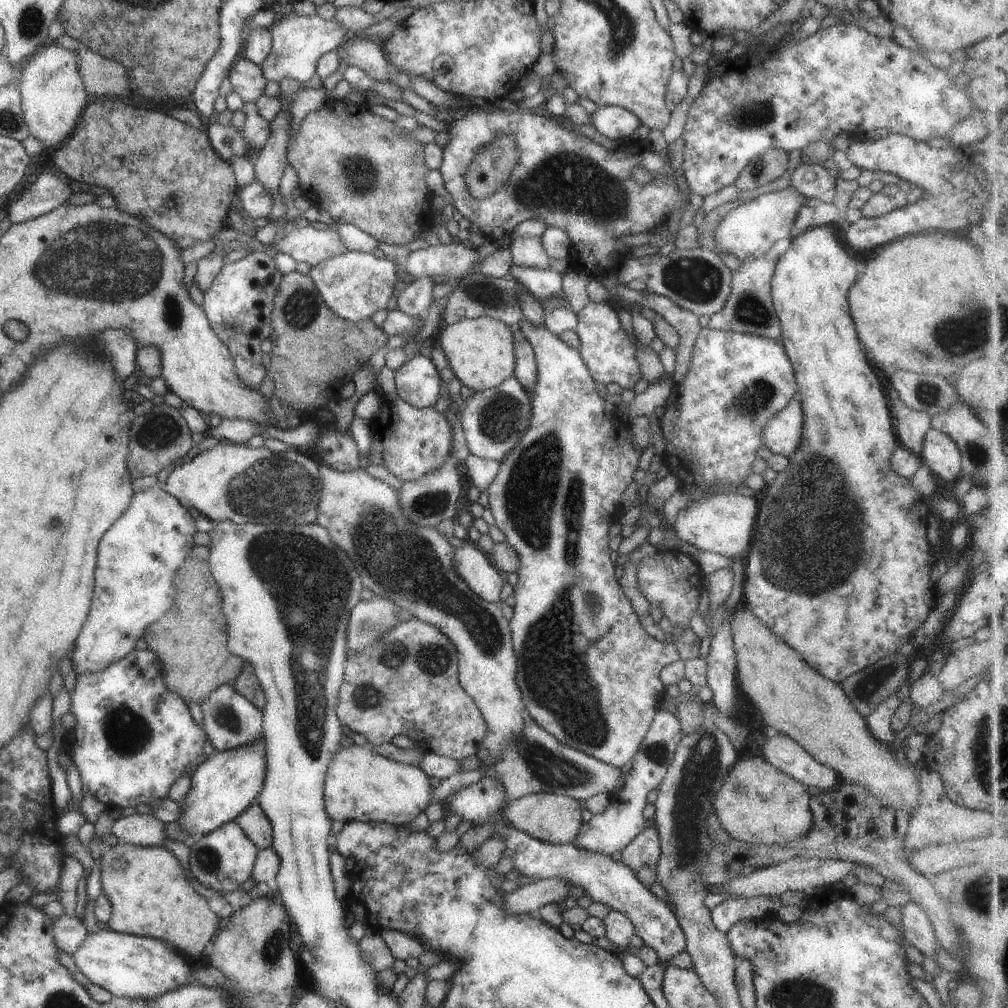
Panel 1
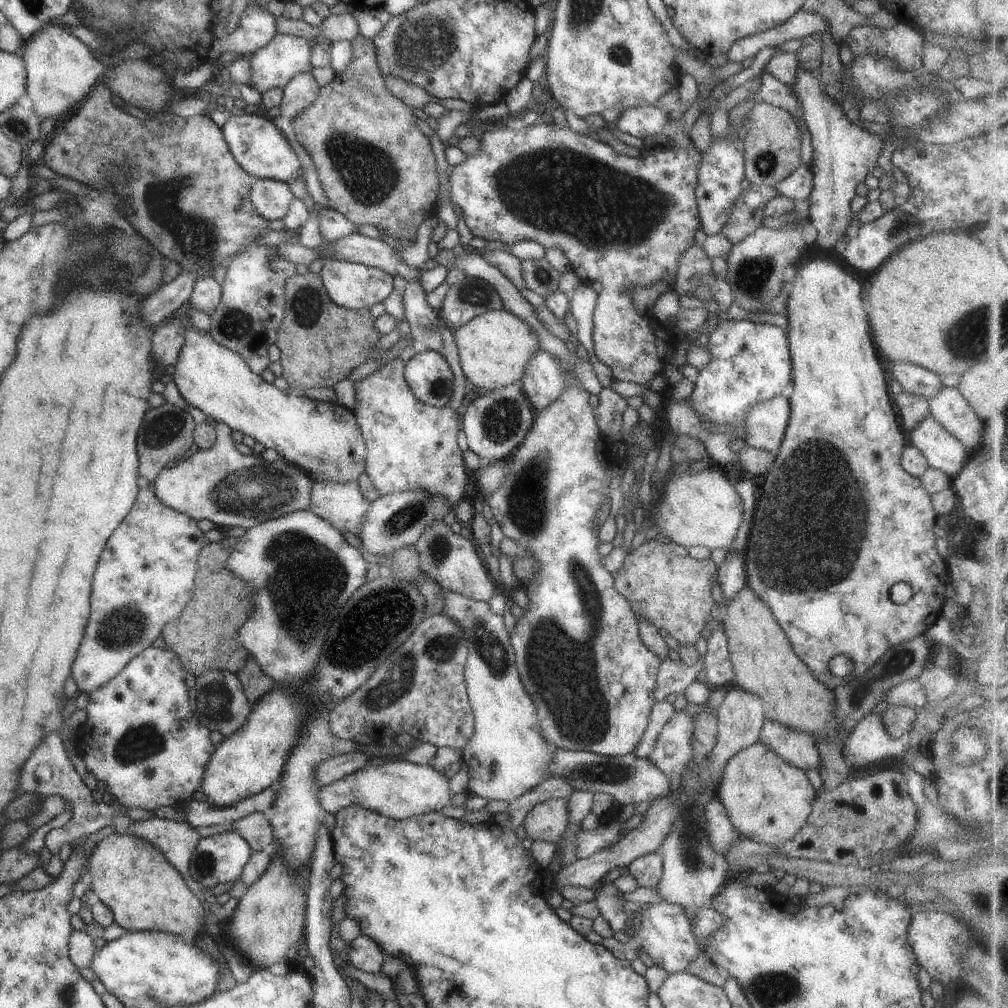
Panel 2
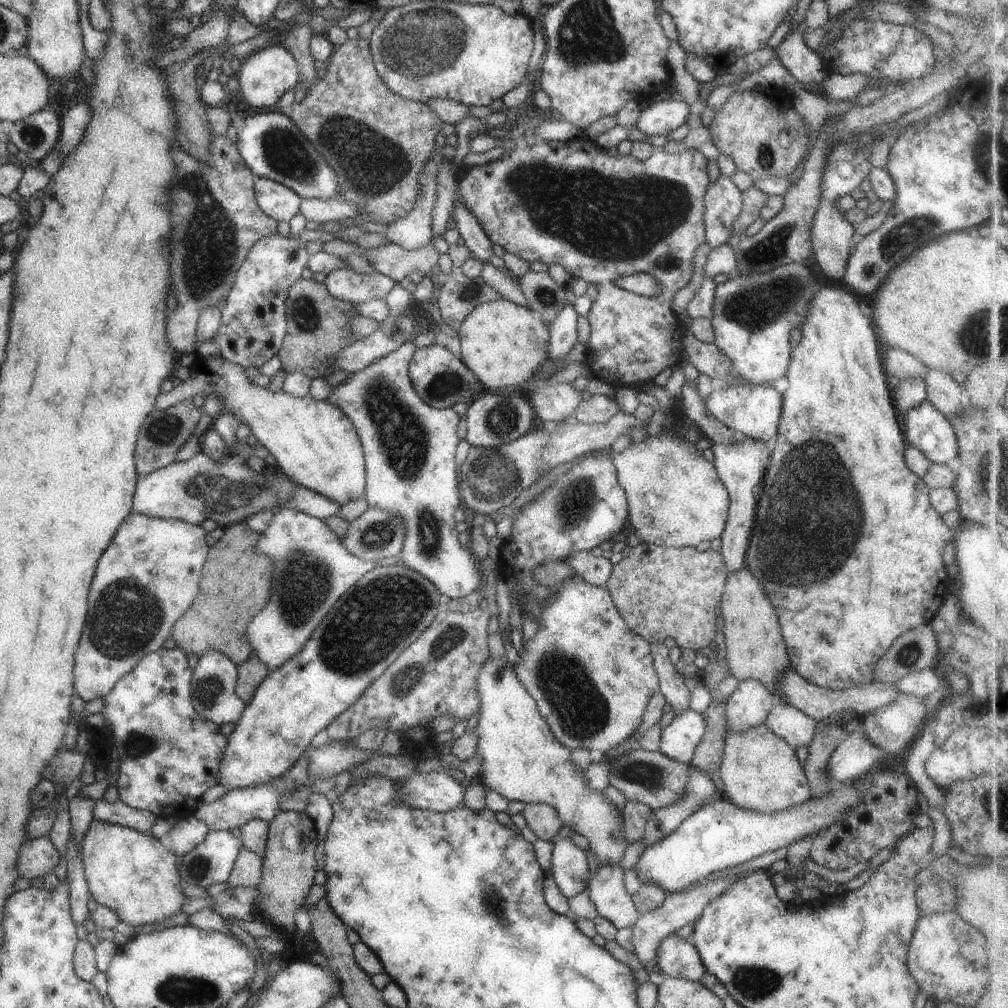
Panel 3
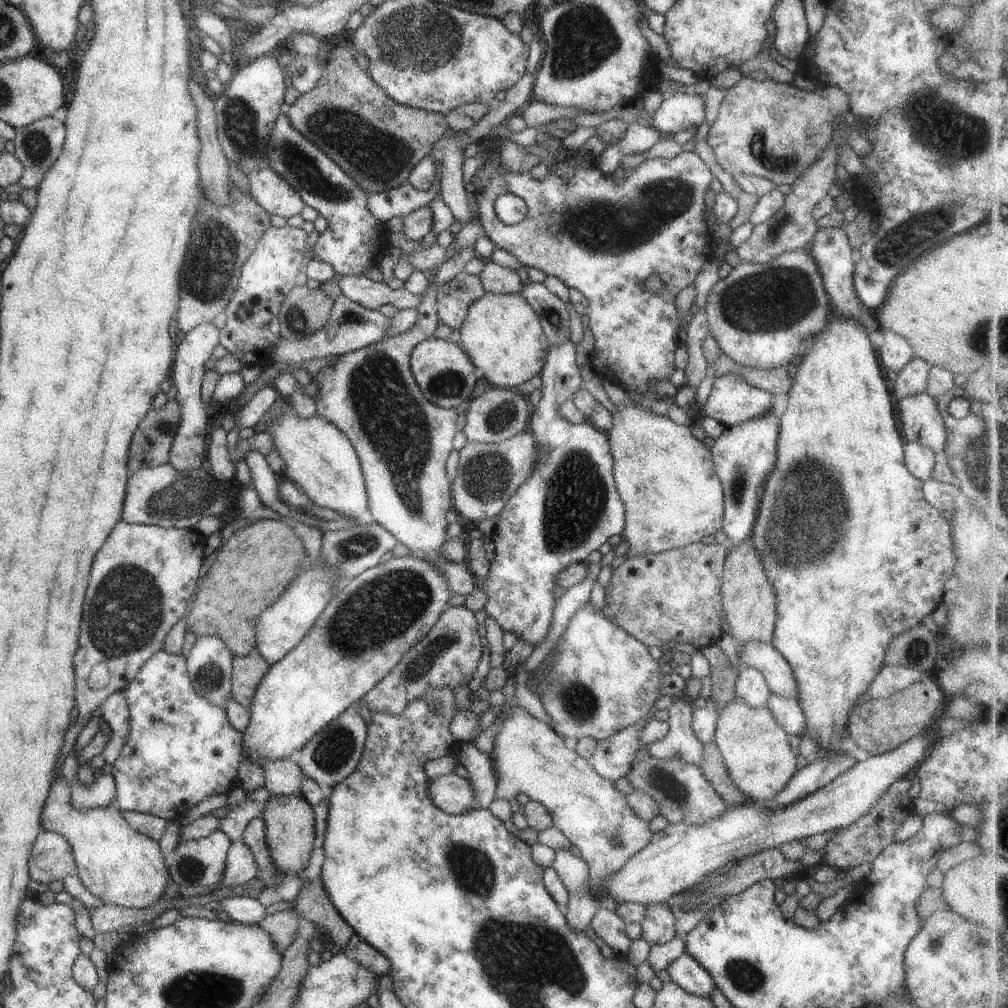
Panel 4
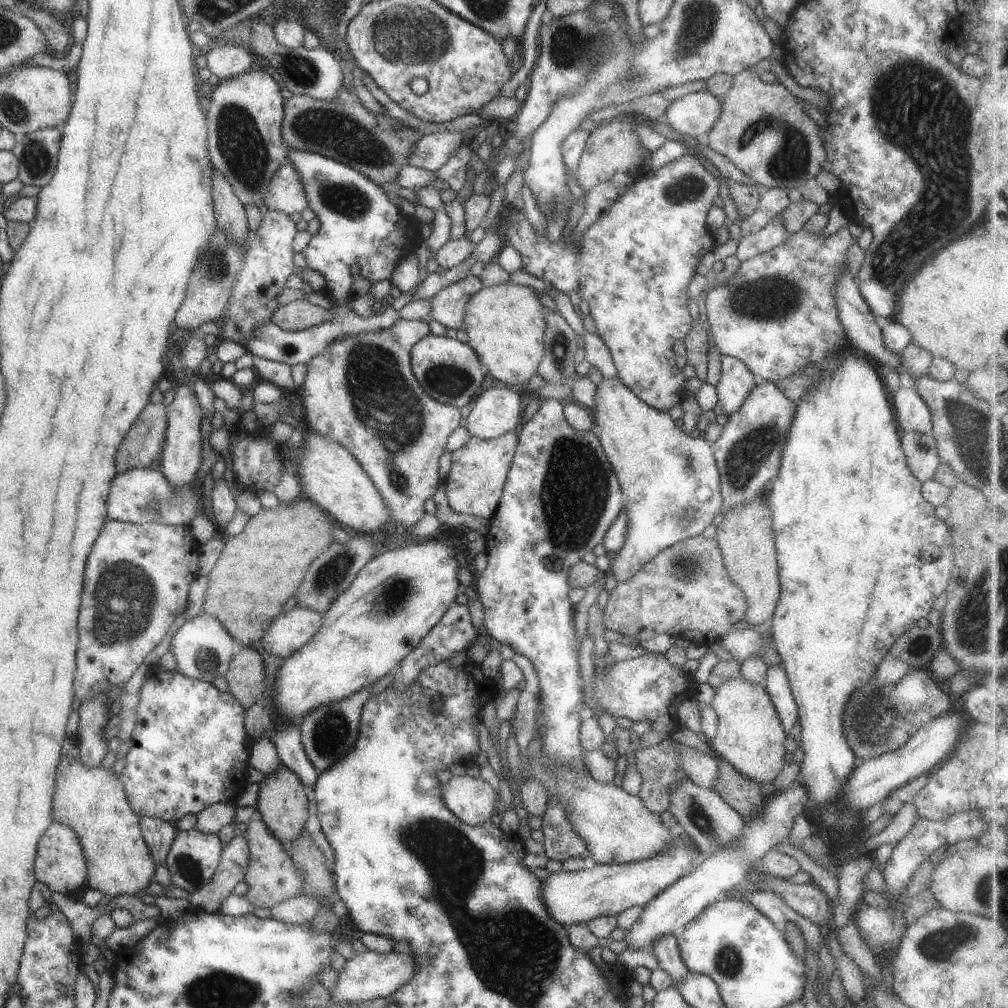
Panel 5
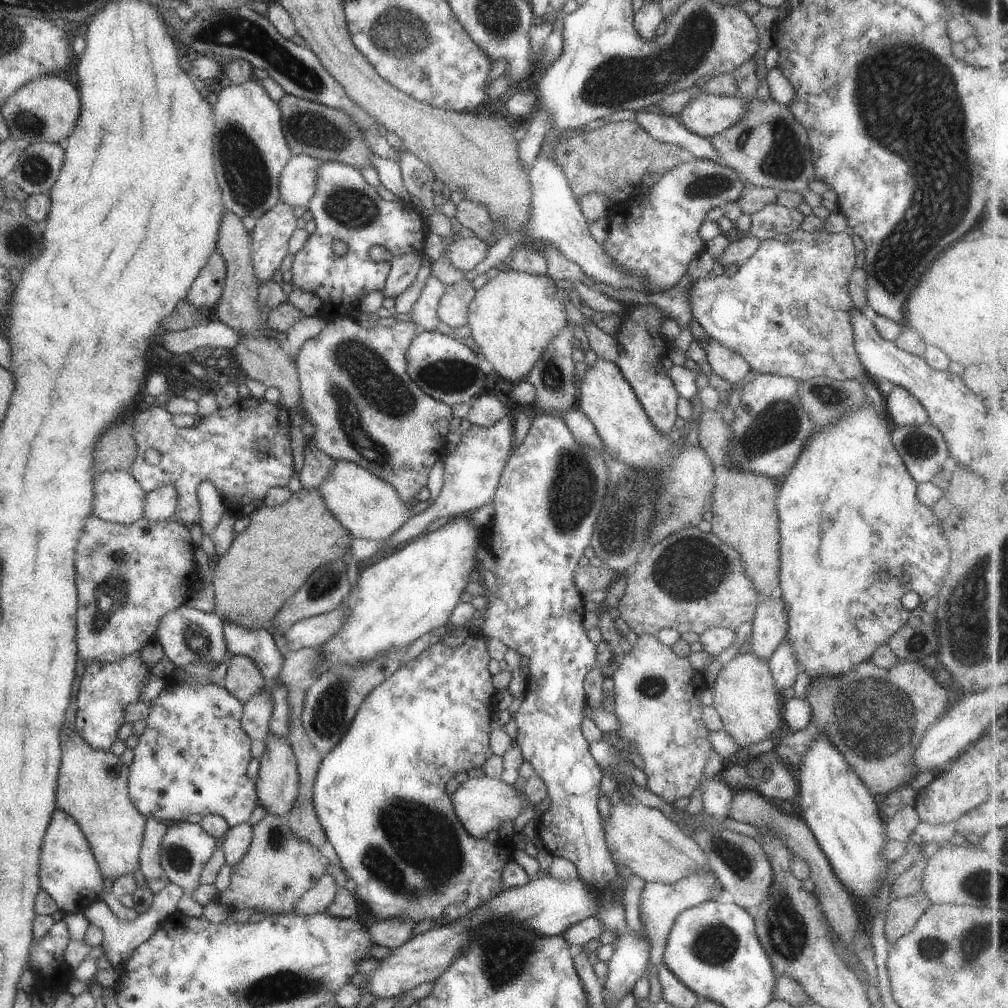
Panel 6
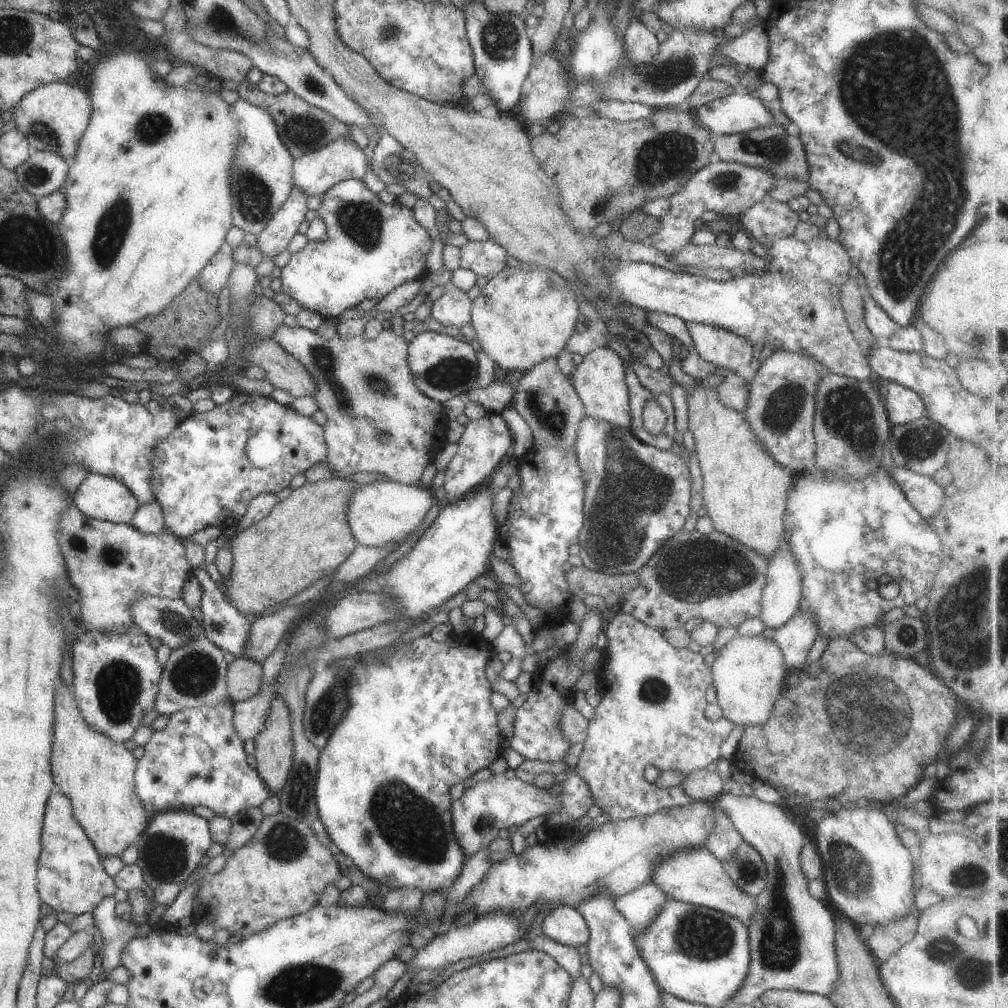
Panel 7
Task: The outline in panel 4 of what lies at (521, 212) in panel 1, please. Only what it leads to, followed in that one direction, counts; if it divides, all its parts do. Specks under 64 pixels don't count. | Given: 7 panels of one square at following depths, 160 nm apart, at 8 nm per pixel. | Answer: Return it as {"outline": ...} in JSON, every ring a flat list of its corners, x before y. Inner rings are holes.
{"outline":[[681,150,679,154,669,156,667,159,645,159,636,169,633,169,629,173,624,172,623,182,618,185,612,184,607,179,607,176,610,174,603,174,599,171,595,158,581,161,576,166,575,172,571,177,560,177,548,170,548,176,541,180,541,182,533,180,529,174,529,170,501,170,497,158,491,160,491,162,485,160,481,167,483,168,479,168,474,172,471,181,474,184,473,195,475,197,475,204,473,204,473,207,475,207,475,215,484,231,483,235,489,238,494,246,493,248,503,249,505,252,511,254,511,256,514,256,523,266,527,266,527,268,536,268,537,270,541,270,546,276,559,279,567,288,575,288,585,300,588,300,588,307,585,308,584,323,585,326,589,326,594,340,593,353,588,361,589,366,593,368,595,374,597,370,600,370,599,368,605,366,605,370,609,370,615,376,617,383,636,397,643,395,648,399,656,398,653,390,648,389,650,383,654,381,669,381,669,375,675,370,673,352,677,348,675,345,677,338,676,332,679,329,679,324,682,324,677,316,676,307,673,304,675,295,686,286,692,284,699,269,703,266,703,262,713,258,713,252,715,250,715,238,712,237,709,229,705,228,704,221,705,206,703,205,703,200,705,200,705,192,707,192,709,184,713,180,713,175,709,171,709,167,701,160,700,156,697,156,695,151,686,152],[507,193,521,197,521,200,525,202,526,206,526,213,523,220,512,225,504,225,494,213,495,199,499,195],[651,275,657,275,662,282,659,292,648,291,643,286,642,281]]}

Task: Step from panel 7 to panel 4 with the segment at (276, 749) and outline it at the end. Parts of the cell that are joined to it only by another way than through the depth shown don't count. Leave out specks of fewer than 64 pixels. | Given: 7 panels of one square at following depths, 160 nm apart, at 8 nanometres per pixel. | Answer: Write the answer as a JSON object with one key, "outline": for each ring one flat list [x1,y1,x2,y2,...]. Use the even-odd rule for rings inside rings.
{"outline":[[300,794,264,796,264,810,261,816,264,822,264,839,277,876,283,876,288,868,297,874,307,866,315,839,312,809]]}

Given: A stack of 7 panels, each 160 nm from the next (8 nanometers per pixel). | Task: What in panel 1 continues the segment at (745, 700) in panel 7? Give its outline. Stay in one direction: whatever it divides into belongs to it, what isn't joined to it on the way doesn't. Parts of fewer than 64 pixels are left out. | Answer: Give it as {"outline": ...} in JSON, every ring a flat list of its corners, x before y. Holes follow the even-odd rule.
{"outline":[[738,756,712,800,712,812,729,838,750,845,778,845,801,838,811,828,807,786,773,768,764,758]]}

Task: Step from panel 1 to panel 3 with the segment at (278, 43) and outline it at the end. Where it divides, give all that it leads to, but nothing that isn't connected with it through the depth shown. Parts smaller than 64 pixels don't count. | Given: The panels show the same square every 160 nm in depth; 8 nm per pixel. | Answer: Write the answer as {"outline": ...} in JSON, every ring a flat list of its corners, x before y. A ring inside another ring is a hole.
{"outline":[[269,45,253,51,242,60,235,77,243,104,255,110,267,110,285,91,293,89,298,83,298,68,288,50,281,45]]}

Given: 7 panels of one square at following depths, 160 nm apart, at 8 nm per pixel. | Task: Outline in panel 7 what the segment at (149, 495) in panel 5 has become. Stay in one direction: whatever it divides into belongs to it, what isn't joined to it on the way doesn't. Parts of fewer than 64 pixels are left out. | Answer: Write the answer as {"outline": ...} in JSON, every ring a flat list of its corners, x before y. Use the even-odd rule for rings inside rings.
{"outline":[[88,473,71,500,81,514,112,523,128,523,139,507,124,484,97,473]]}

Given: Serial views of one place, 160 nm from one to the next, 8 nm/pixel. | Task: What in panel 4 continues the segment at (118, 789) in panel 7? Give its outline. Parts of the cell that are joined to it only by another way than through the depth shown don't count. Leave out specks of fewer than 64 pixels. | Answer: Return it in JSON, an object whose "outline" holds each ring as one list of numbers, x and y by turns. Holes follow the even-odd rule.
{"outline":[[61,775,50,784,41,812,41,826,43,831,59,833,68,840,83,888,103,905,141,910,163,894,167,872,157,841,133,830,120,809,111,804,73,808,69,784]]}

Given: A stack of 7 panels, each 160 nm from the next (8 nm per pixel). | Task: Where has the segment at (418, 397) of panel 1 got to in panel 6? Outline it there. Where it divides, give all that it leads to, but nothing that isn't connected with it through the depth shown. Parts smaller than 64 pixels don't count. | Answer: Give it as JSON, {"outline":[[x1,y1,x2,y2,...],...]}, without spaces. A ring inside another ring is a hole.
{"outline":[[423,331,416,334,405,353,407,376,427,395,442,403,469,402,484,392,485,375,477,366,479,358,453,336,436,331]]}

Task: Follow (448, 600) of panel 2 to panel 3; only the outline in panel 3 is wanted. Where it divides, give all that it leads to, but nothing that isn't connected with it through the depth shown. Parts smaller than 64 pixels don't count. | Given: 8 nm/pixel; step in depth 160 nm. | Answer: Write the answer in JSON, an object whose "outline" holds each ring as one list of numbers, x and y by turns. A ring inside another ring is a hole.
{"outline":[[502,652,492,654,481,663,479,672,475,677,475,688,479,702,479,718,473,730,477,735,475,753,479,755,479,768,476,776,477,782,484,786,487,791,493,791,504,799,521,801,524,803,543,803,555,808,562,826,571,828,572,833,585,837,588,852,595,860,595,872,588,880,587,897,597,915,605,918,613,924,617,930,633,927,637,920,637,910,633,907,631,898,627,894,624,884,624,870,619,866,619,860,623,851,630,846,629,842,621,834,621,818,619,809,615,808,609,800,603,798,601,792,589,790,585,786,583,773,577,772,571,764,570,750,555,740,545,718,538,713,535,701,529,693,520,685,514,668,509,664]]}

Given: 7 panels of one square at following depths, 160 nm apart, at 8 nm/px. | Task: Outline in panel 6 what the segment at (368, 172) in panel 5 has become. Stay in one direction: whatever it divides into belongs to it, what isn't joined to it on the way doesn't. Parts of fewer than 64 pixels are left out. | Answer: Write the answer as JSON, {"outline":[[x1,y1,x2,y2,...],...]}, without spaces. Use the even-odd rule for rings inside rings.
{"outline":[[285,95,276,102,280,112,283,138,292,155,312,156,322,161,337,161,359,169,370,165,370,148,361,129,343,111,320,105,313,101]]}

